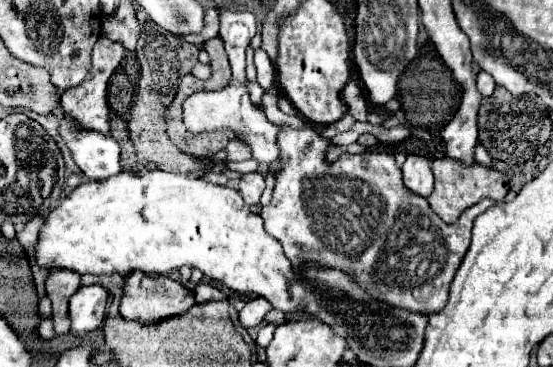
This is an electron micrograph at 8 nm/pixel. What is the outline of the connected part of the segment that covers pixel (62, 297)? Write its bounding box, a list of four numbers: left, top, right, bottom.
[46,270,80,334]

